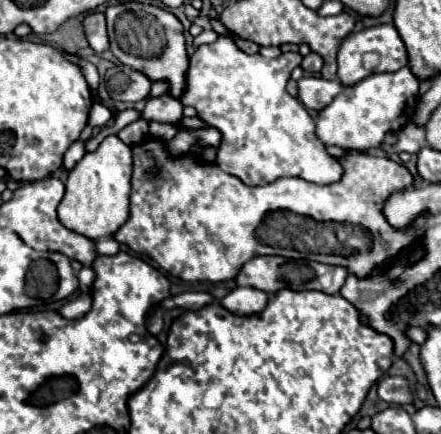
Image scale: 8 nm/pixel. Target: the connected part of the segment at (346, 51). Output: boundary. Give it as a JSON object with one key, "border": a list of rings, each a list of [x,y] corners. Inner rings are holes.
{"border":[[[375,25],[375,27],[367,27],[363,31],[357,31],[357,33],[351,33],[349,37],[345,37],[345,41],[341,43],[341,49],[337,53],[337,75],[339,75],[339,81],[343,85],[353,85],[361,79],[365,79],[369,75],[369,71],[374,72],[377,67],[377,73],[391,73],[391,71],[399,71],[401,67],[409,65],[409,57],[407,57],[407,49],[405,49],[405,43],[401,41],[397,29],[393,25]],[[369,51],[375,51],[379,53],[379,65],[377,57],[363,57],[365,53]]]}

